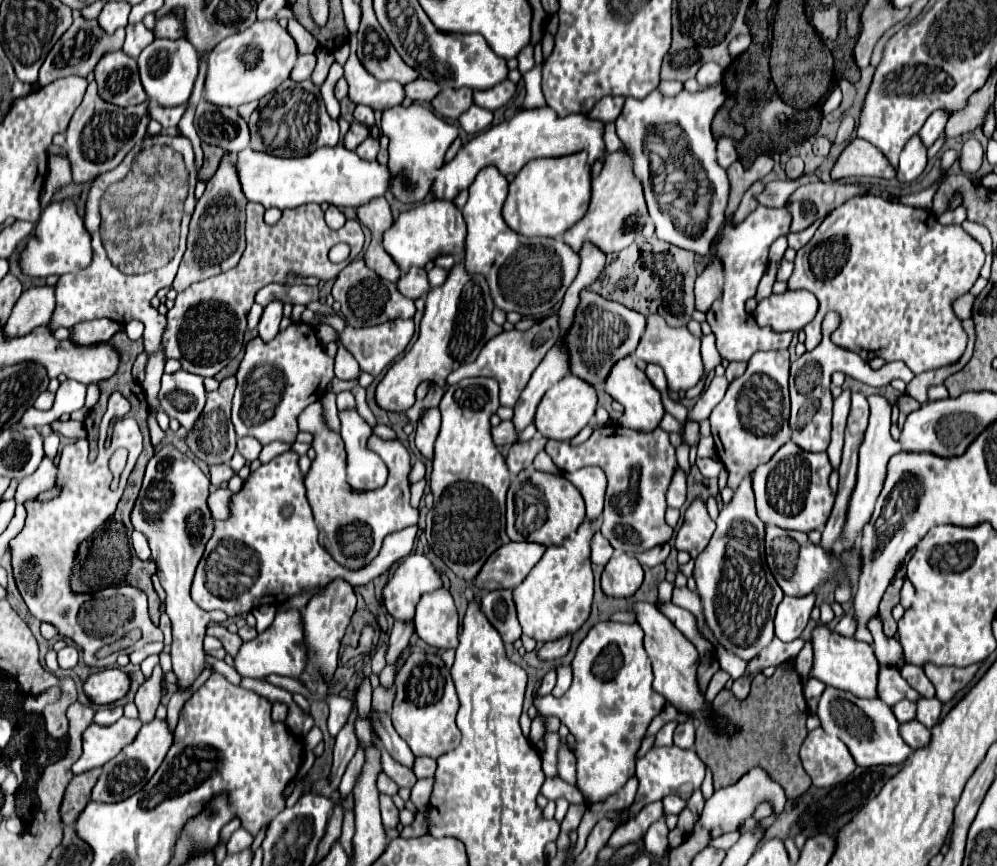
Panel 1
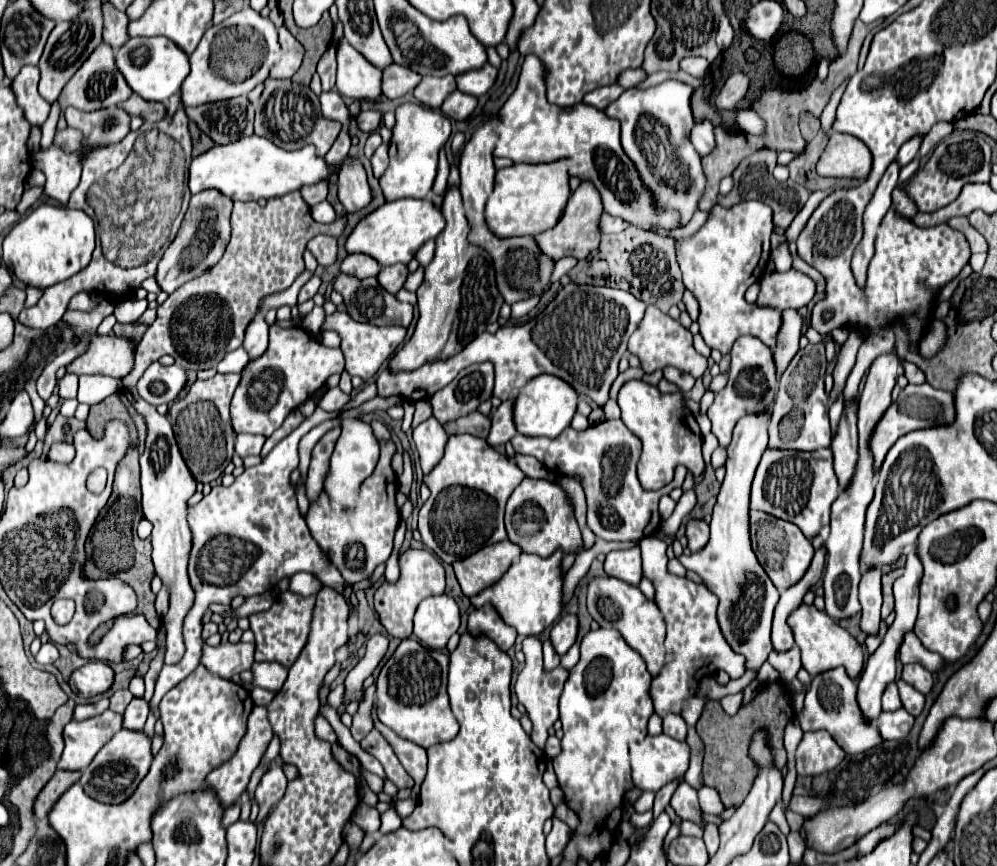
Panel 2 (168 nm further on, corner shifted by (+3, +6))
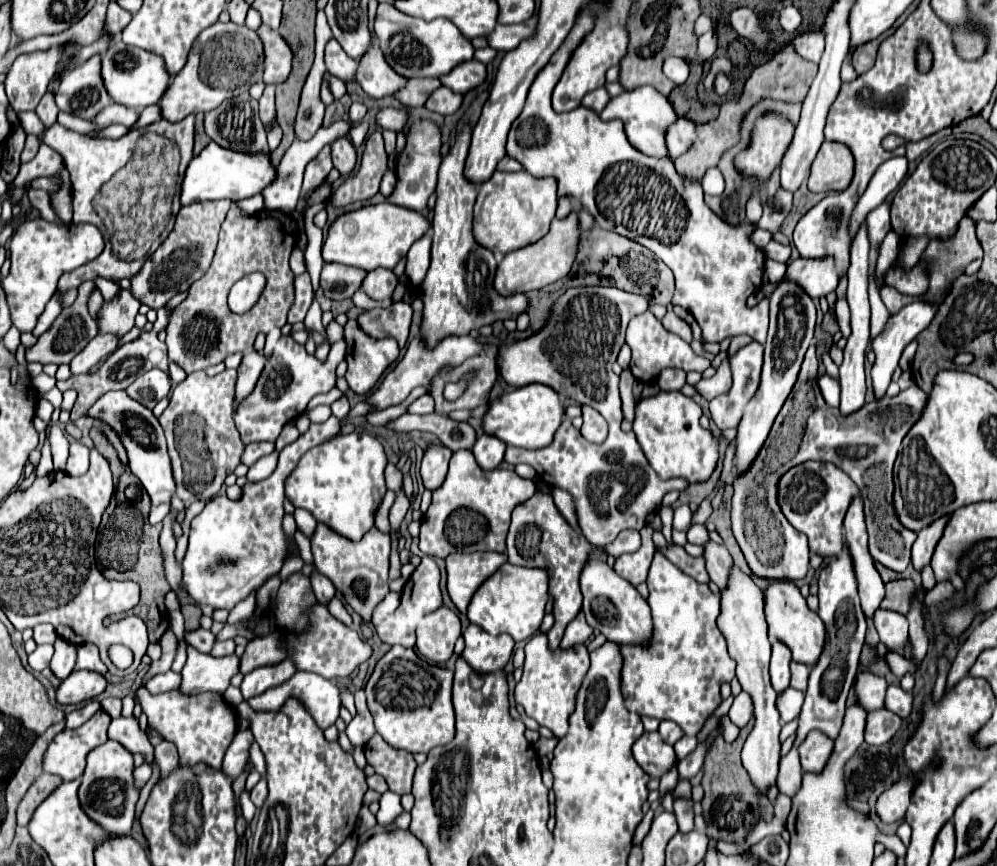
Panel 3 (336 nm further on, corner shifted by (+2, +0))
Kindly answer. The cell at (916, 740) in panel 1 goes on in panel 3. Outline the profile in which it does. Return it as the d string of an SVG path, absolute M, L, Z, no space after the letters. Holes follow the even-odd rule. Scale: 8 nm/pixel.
M872 710L866 716L866 728L864 728L864 742L866 744L886 744L892 740L892 736L900 730L902 718L896 714L890 714L890 710Z

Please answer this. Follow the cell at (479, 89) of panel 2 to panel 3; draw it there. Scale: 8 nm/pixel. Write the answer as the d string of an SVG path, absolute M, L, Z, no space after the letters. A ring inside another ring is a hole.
M468 60L460 62L458 66L454 66L454 70L450 70L450 74L440 76L438 80L442 82L442 86L448 86L450 90L464 94L482 84L484 78L486 78L486 66L478 60Z

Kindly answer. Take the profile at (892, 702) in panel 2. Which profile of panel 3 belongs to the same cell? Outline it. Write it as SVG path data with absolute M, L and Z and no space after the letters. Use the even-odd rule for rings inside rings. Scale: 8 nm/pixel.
M858 670L856 680L854 680L854 696L856 704L862 706L864 710L878 710L884 708L884 692L886 692L886 680L872 674Z

